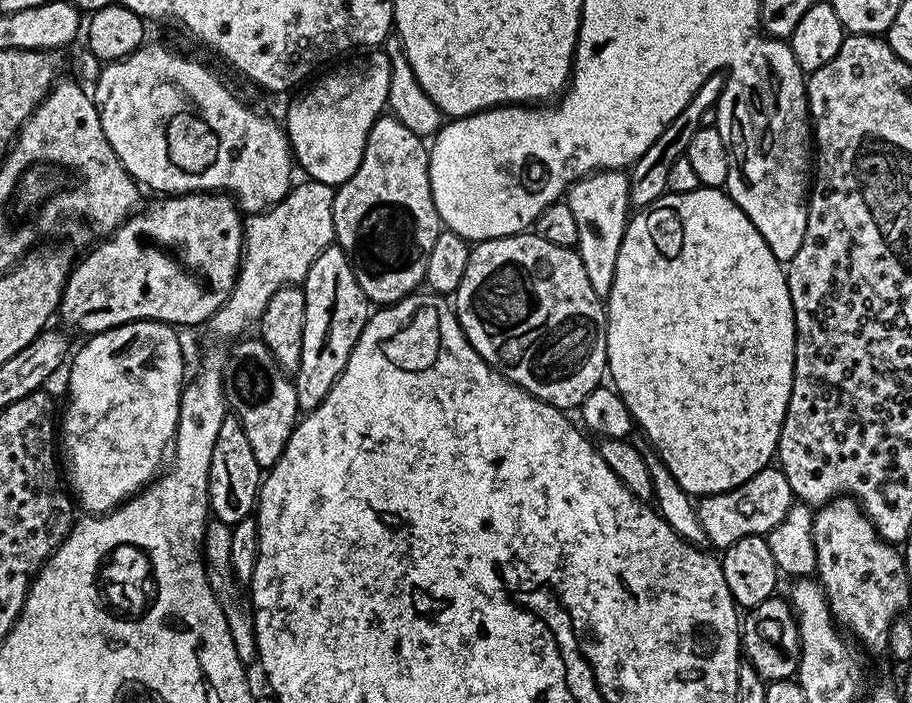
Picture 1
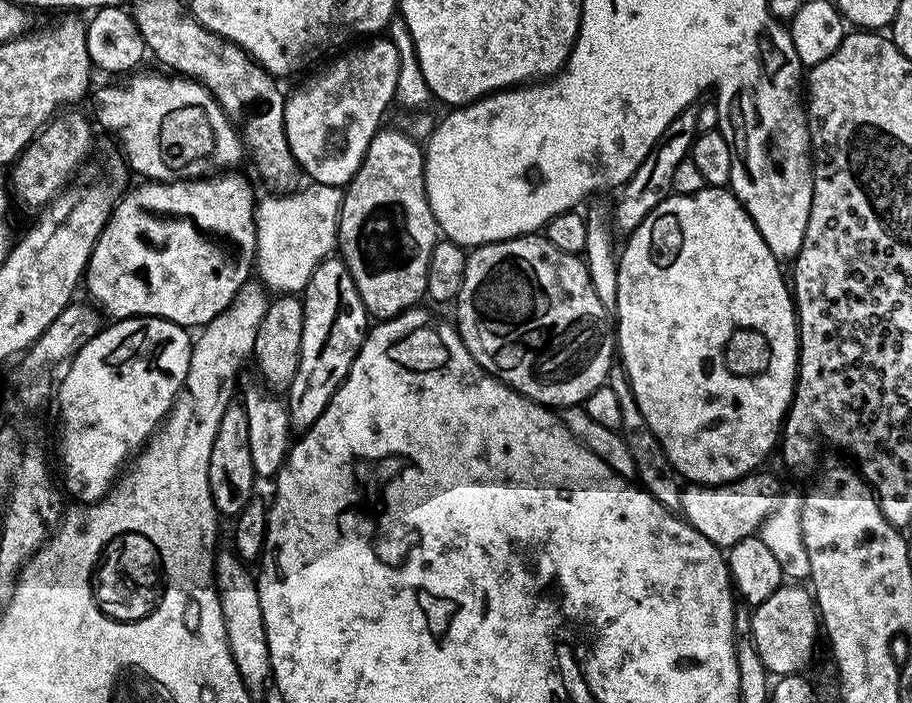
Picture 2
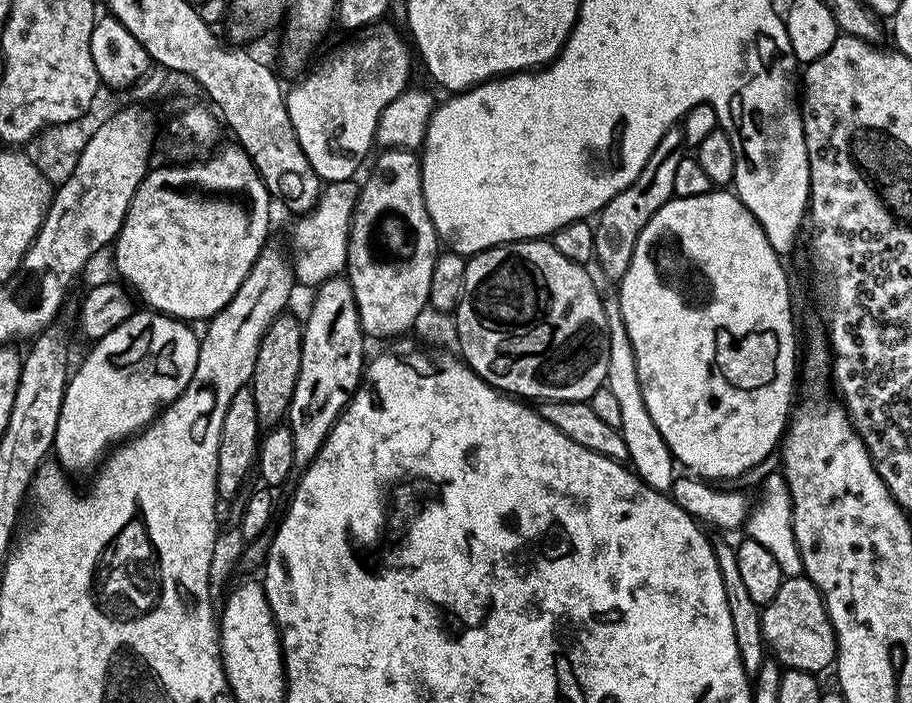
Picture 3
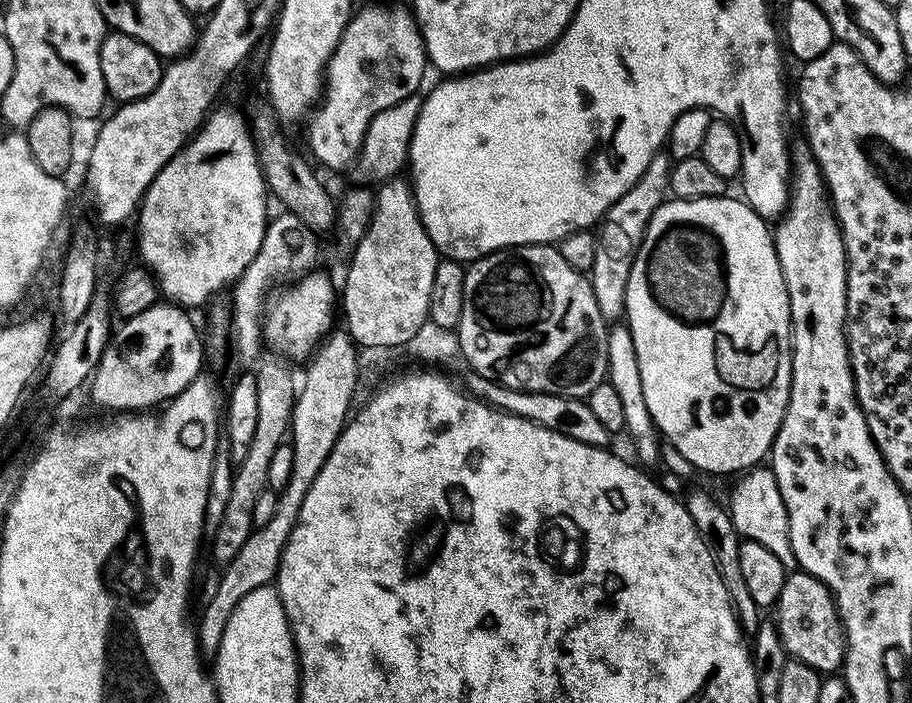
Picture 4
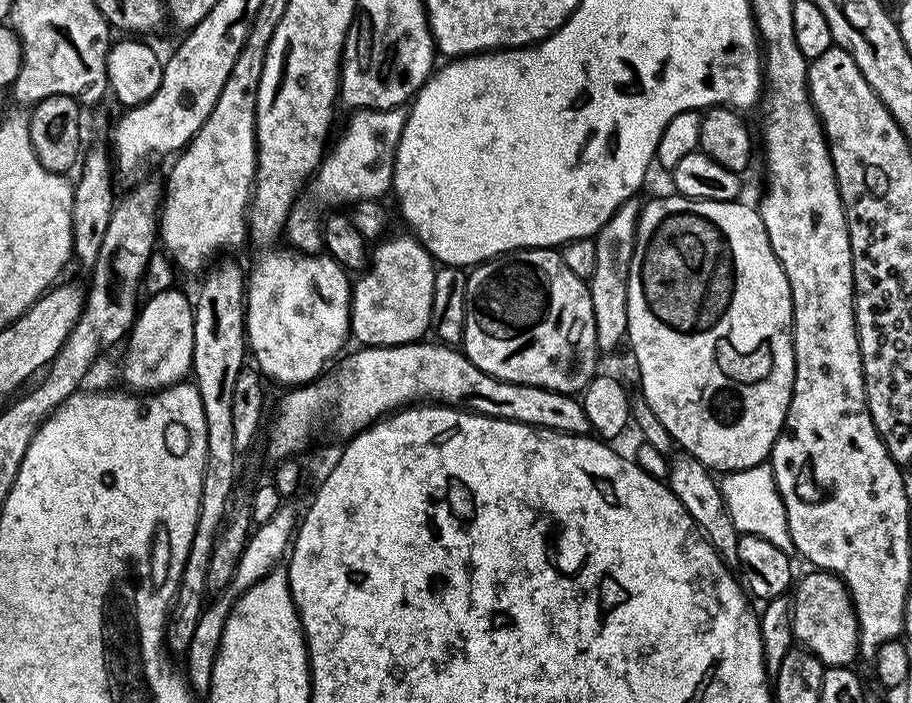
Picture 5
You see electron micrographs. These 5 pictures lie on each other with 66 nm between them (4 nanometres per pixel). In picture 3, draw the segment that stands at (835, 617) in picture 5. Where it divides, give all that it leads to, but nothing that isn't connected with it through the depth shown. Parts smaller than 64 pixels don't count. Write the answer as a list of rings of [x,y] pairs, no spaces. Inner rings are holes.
[[[790,576],[778,586],[778,594],[763,605],[762,634],[767,651],[779,660],[785,669],[794,672],[821,674],[836,662],[836,635],[828,617],[822,594],[807,576]]]

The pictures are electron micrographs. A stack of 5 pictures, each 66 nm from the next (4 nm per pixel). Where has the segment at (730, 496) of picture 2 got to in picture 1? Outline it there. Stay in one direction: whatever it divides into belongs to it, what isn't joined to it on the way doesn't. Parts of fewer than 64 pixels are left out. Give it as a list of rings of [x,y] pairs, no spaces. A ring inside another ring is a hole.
[[[769,466],[732,491],[701,497],[697,503],[697,512],[709,543],[723,550],[738,542],[739,538],[766,536],[782,522],[795,500],[784,472],[778,466]]]

